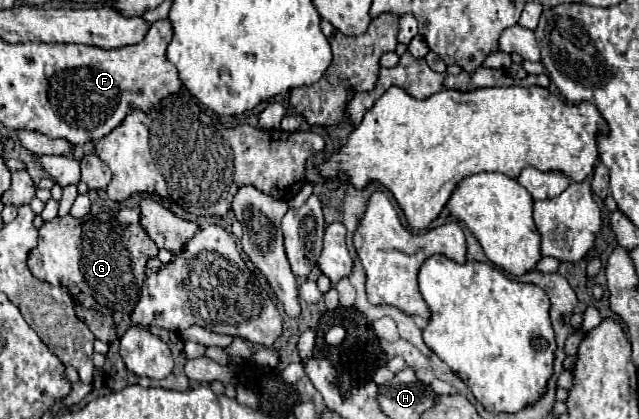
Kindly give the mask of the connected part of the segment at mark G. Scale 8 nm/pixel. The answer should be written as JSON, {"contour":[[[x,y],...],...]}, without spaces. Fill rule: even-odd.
{"contour":[[[66,214],[50,222],[44,222],[44,226],[40,228],[38,246],[32,248],[28,254],[28,268],[38,280],[64,286],[72,296],[84,292],[90,294],[100,306],[106,306],[110,310],[130,312],[138,302],[142,278],[146,276],[146,260],[156,254],[158,254],[158,246],[150,240],[150,236],[142,230],[140,224],[120,224],[116,218],[112,224],[112,222],[102,222],[92,214],[84,218],[74,218]]]}

